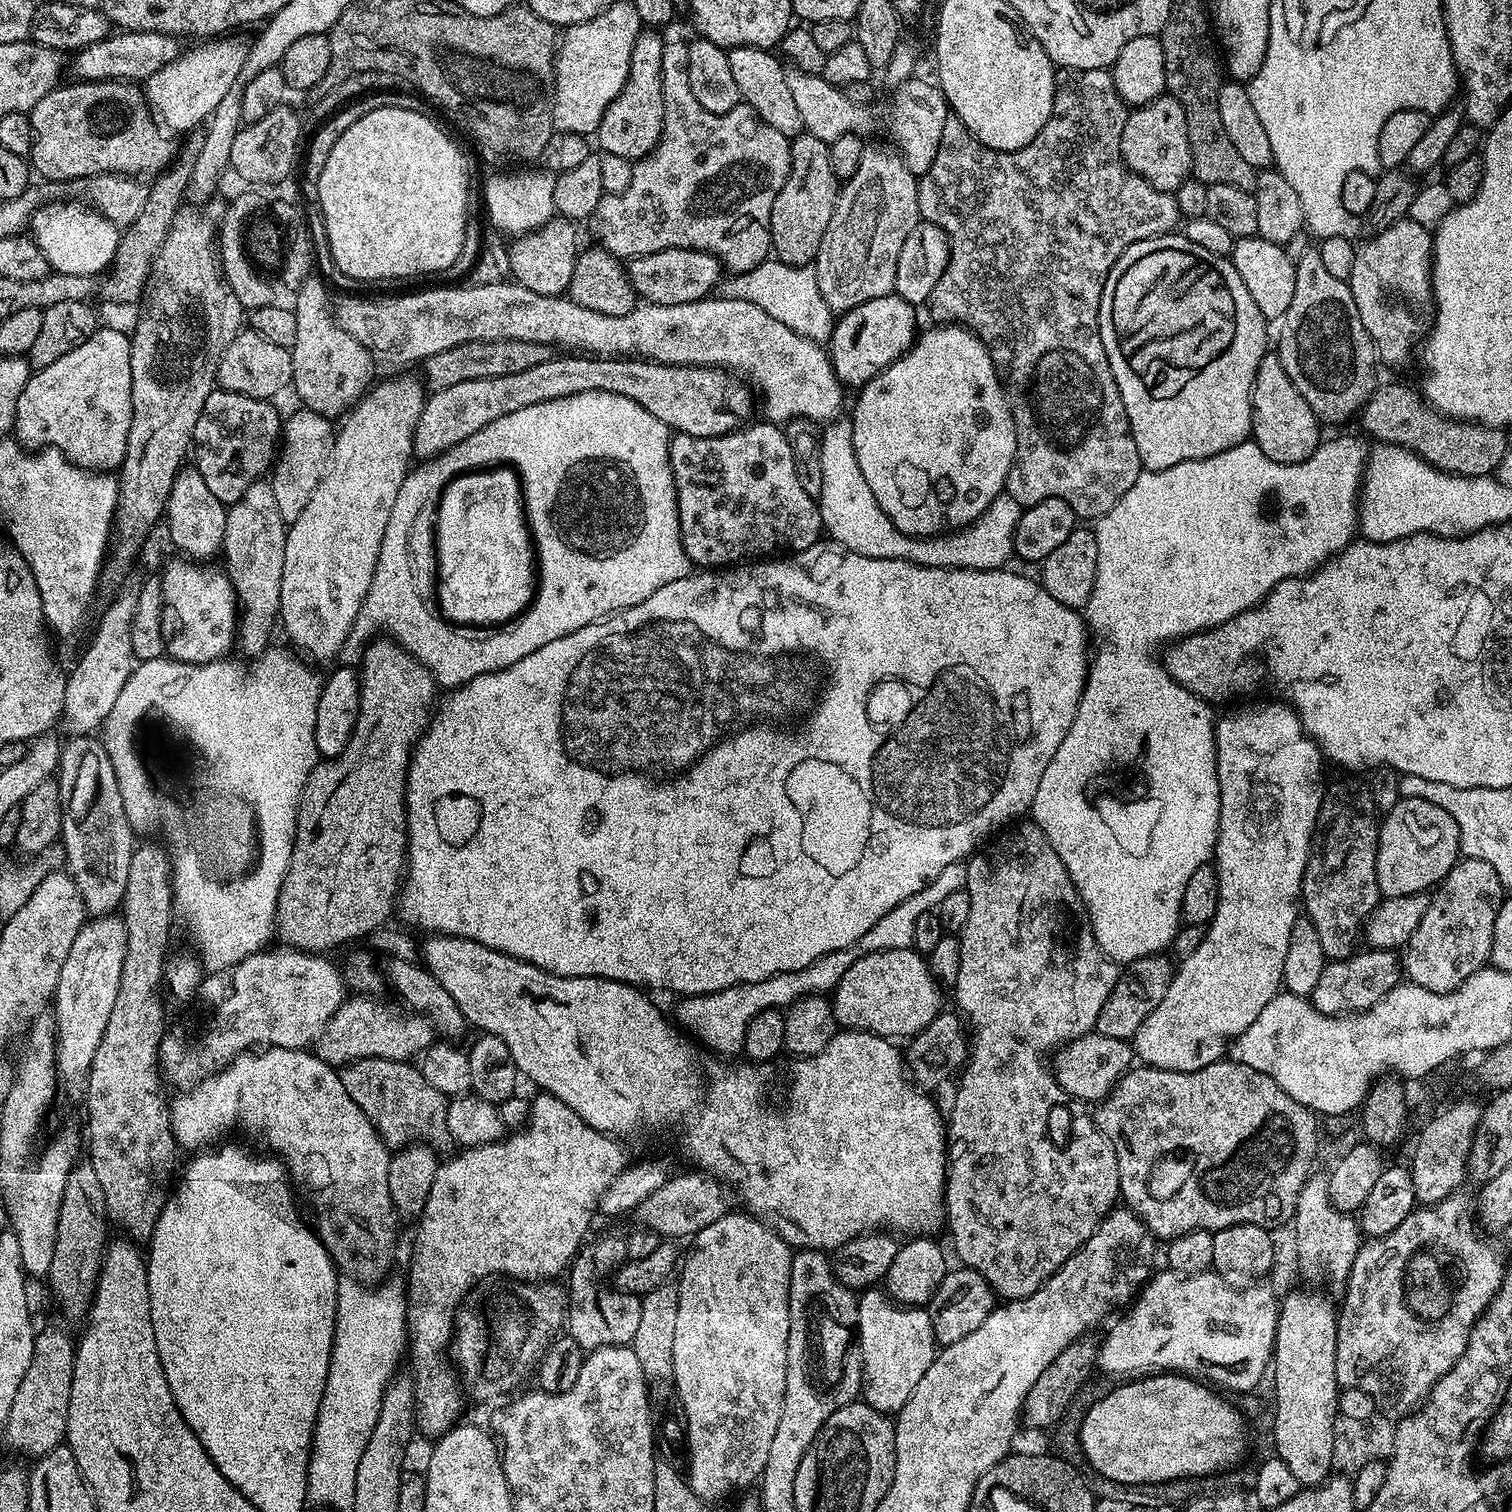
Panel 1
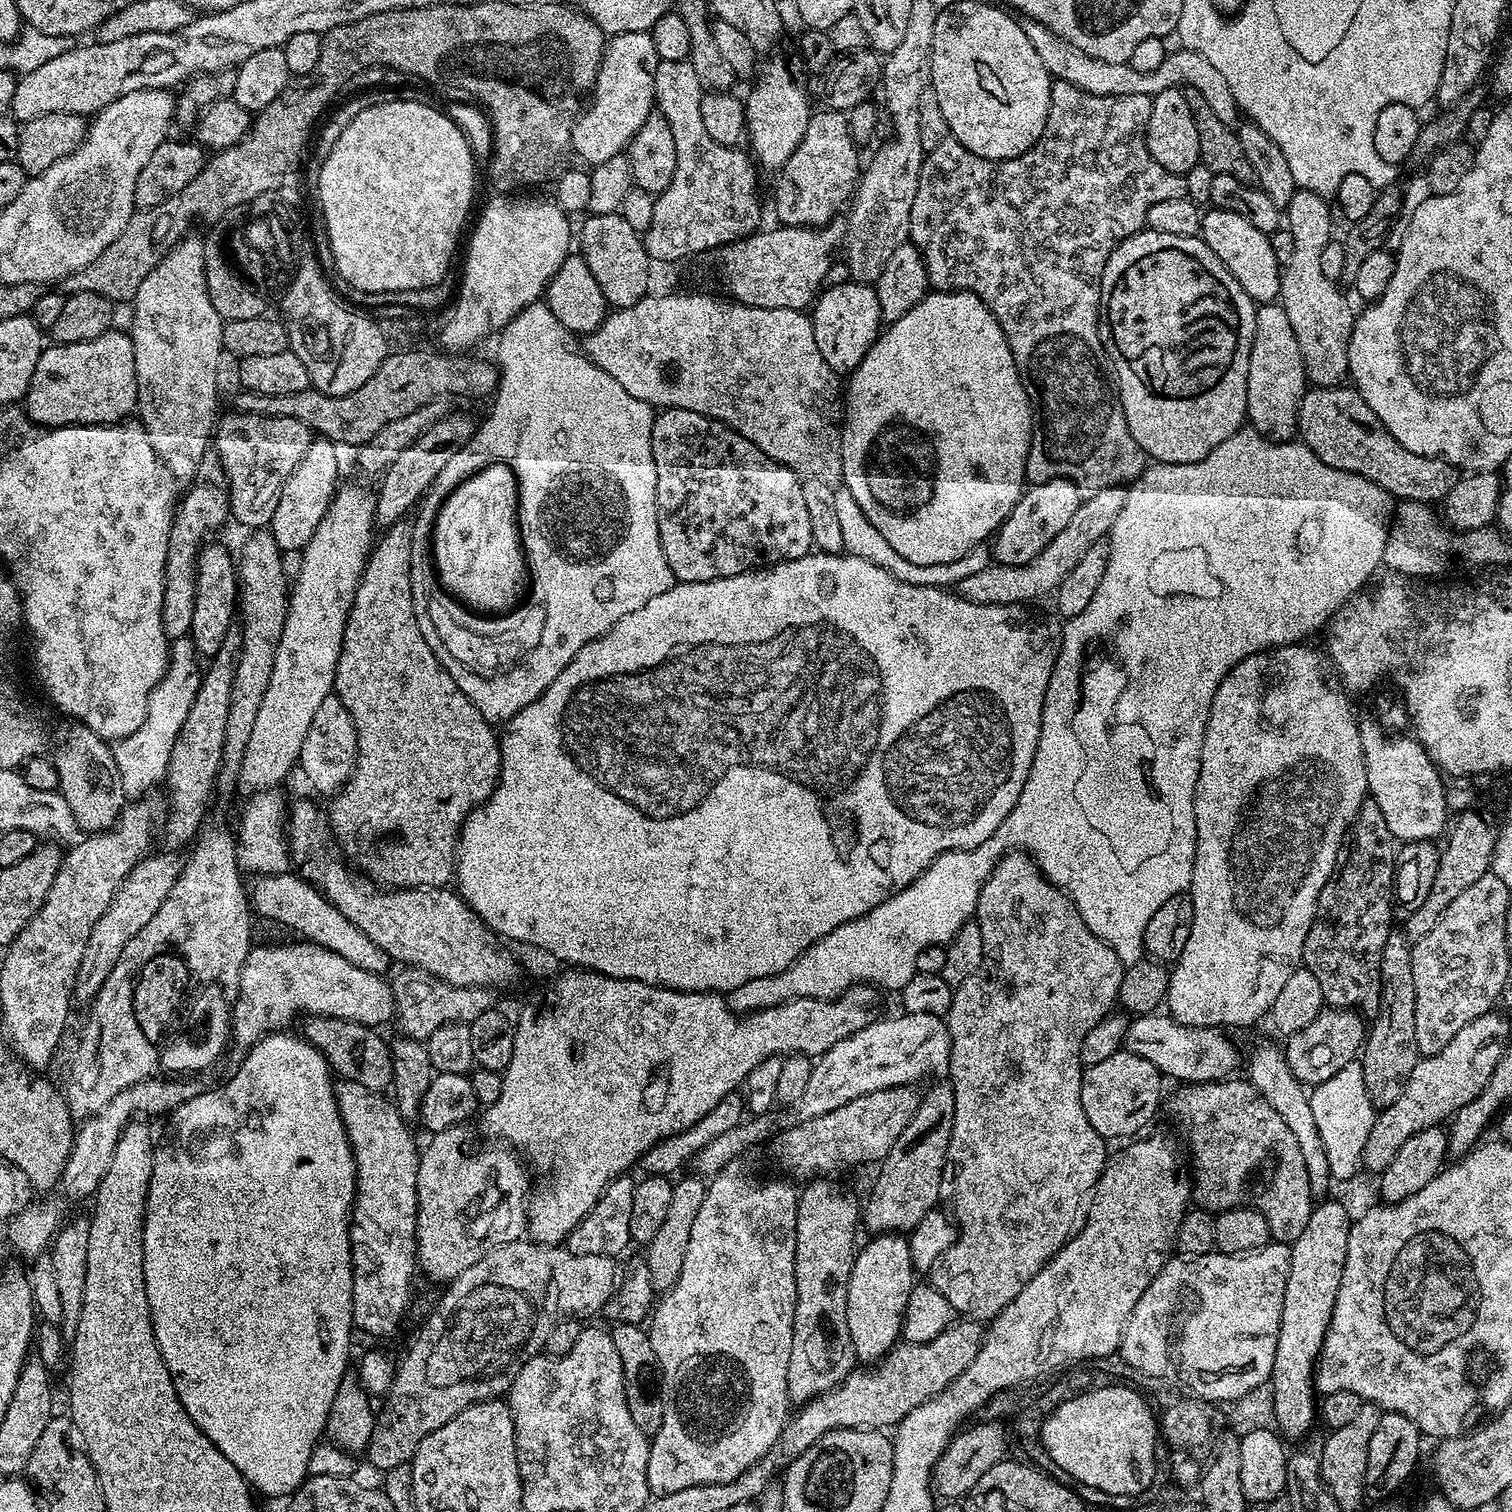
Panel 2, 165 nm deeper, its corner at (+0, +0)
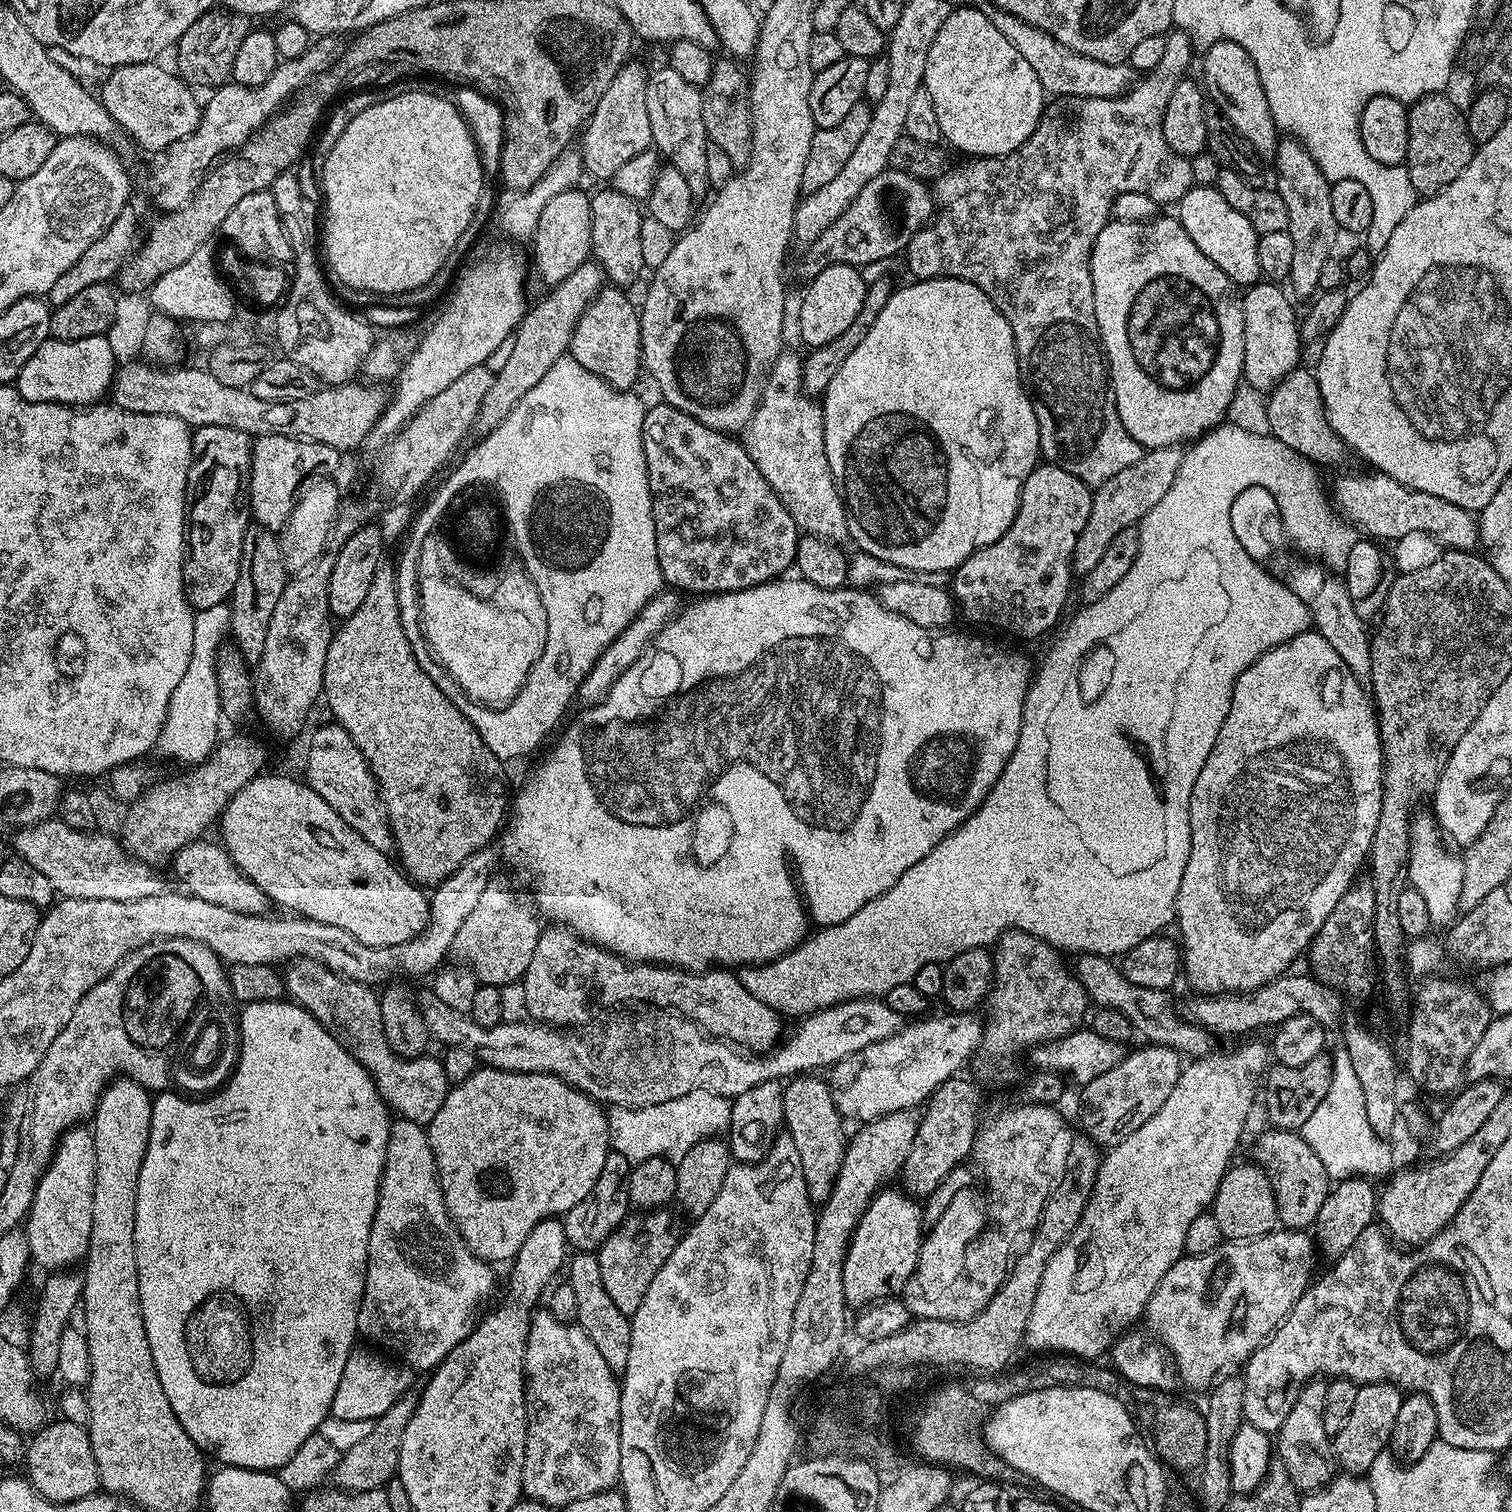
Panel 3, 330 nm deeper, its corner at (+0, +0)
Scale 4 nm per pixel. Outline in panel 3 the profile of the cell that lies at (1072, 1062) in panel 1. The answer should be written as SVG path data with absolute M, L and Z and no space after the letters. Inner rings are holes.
M1149 1043L1144 1047L1148 1048L1140 1048L1137 1052L1129 1051L1120 1059L1118 1066L1106 1070L1106 1074L1098 1074L1098 1078L1094 1078L1089 1084L1085 1084L1079 1089L1080 1124L1084 1127L1083 1135L1097 1145L1111 1146L1122 1142L1130 1134L1134 1134L1134 1130L1138 1130L1138 1126L1142 1126L1142 1122L1146 1122L1151 1116L1158 1114L1162 1102L1166 1102L1166 1098L1170 1098L1174 1086L1178 1086L1182 1067L1181 1053L1175 1052L1164 1044Z

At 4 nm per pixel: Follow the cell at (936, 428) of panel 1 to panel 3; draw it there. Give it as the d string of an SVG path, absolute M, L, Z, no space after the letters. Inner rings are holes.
M941 278L911 283L893 291L886 306L882 306L882 314L878 314L874 326L866 330L866 338L862 338L862 343L850 353L850 358L842 362L838 374L830 378L830 386L822 397L824 449L830 474L836 480L840 498L844 501L851 543L856 543L855 547L859 551L874 558L882 558L882 562L890 562L906 569L910 574L951 573L979 548L990 546L990 542L998 542L998 538L1006 534L1010 522L1014 522L1014 514L1020 501L1020 488L1041 459L1038 418L1034 414L1032 397L1020 381L1020 367L1010 322L1006 322L998 306L994 306L994 302L990 302L990 298L986 298L986 294L978 290L978 286L965 280Z

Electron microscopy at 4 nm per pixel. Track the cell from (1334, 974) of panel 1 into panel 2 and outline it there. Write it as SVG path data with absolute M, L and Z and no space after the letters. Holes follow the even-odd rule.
M1326 1006L1318 1018L1310 1022L1310 1026L1287 1037L1285 1044L1288 1045L1283 1045L1282 1051L1296 1081L1305 1086L1315 1086L1334 1077L1342 1066L1357 1059L1361 1055L1365 1039L1366 1020L1359 1011Z

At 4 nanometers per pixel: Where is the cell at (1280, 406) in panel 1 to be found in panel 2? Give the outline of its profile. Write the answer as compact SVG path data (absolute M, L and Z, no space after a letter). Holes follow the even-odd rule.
M1279 302L1262 304L1257 307L1254 318L1254 342L1250 346L1250 366L1246 378L1246 406L1248 407L1247 423L1255 428L1267 440L1288 442L1297 435L1296 419L1300 409L1300 399L1309 383L1304 373L1302 350L1298 350L1298 338L1294 338L1294 329L1290 327L1290 317Z

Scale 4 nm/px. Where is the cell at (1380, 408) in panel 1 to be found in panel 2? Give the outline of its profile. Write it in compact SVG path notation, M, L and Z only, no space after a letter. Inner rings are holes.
M1352 386L1309 387L1300 399L1296 419L1299 439L1326 466L1358 474L1385 488L1397 501L1417 500L1429 506L1443 502L1458 479L1457 469L1437 456L1410 454L1382 426L1380 419L1366 406Z

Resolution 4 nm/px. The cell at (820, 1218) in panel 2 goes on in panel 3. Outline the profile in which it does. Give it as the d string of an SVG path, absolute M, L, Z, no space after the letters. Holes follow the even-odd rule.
M800 1074L784 1084L783 1127L786 1134L794 1138L794 1147L798 1150L798 1159L802 1161L802 1178L806 1178L808 1199L823 1202L830 1198L838 1170L842 1170L844 1150L849 1137L844 1136L846 1120L840 1115L838 1106L831 1096L829 1081L819 1080L816 1074Z

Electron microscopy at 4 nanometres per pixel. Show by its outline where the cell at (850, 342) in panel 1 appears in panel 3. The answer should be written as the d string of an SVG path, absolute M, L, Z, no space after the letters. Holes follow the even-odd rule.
M828 264L807 281L808 289L800 300L800 336L809 349L834 342L834 338L838 338L842 330L850 330L850 322L858 318L858 310L862 310L868 293L868 284L860 272L863 271L855 264Z

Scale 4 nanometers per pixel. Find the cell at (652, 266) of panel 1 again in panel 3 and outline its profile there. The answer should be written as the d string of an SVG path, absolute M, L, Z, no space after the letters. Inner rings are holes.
M889 167L882 174L878 174L878 178L873 178L872 181L866 182L866 186L862 186L862 190L856 196L856 201L807 249L807 275L809 277L817 276L828 264L865 266L864 264L876 264L879 260L888 260L891 256L898 255L899 252L901 255L907 249L910 238L914 238L914 234L918 234L918 230L926 227L933 215L934 201L929 185L910 174L902 174Z

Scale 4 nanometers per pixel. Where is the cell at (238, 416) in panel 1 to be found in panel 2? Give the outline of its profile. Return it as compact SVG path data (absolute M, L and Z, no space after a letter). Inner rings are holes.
M229 412L229 416L217 419L214 429L214 451L228 479L228 510L231 519L245 524L245 529L264 530L274 518L280 487L290 478L294 466L302 462L314 433L298 418Z

